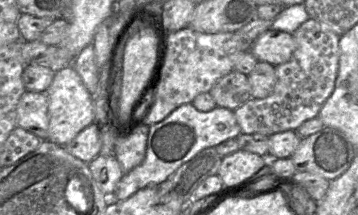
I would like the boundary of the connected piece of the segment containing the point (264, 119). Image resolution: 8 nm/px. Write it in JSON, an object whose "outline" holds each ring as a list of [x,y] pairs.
{"outline":[[[313,18],[302,23],[292,34],[296,48],[289,61],[275,66],[276,84],[272,93],[261,99],[250,98],[242,106],[233,110],[241,133],[260,133],[270,136],[287,130],[296,130],[304,121],[318,116],[322,105],[333,92],[338,73],[341,36]]]}

